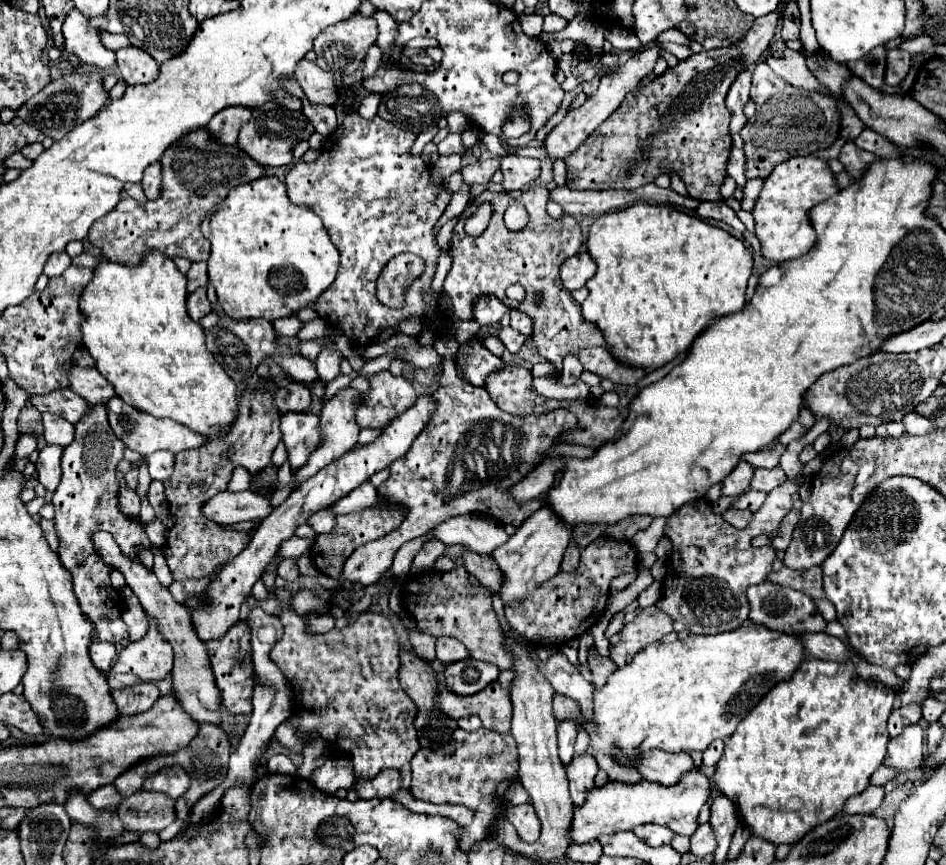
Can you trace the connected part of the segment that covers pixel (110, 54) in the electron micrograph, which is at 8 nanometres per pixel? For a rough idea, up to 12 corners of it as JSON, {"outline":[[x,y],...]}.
{"outline":[[73,9],[65,23],[65,55],[111,71],[117,67],[99,31]]}

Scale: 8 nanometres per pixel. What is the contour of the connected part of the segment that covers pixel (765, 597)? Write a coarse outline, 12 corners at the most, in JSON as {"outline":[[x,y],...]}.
{"outline":[[751,585],[751,621],[779,633],[825,631],[813,599]]}

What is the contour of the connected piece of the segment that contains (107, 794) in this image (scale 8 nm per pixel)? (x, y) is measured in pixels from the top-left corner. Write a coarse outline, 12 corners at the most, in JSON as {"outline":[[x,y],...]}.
{"outline":[[115,785],[89,795],[95,807],[117,807],[123,797]]}

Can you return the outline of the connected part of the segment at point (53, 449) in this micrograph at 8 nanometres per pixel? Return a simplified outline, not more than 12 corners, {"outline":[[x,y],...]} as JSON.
{"outline":[[45,445],[35,463],[49,491],[61,481],[61,445]]}

